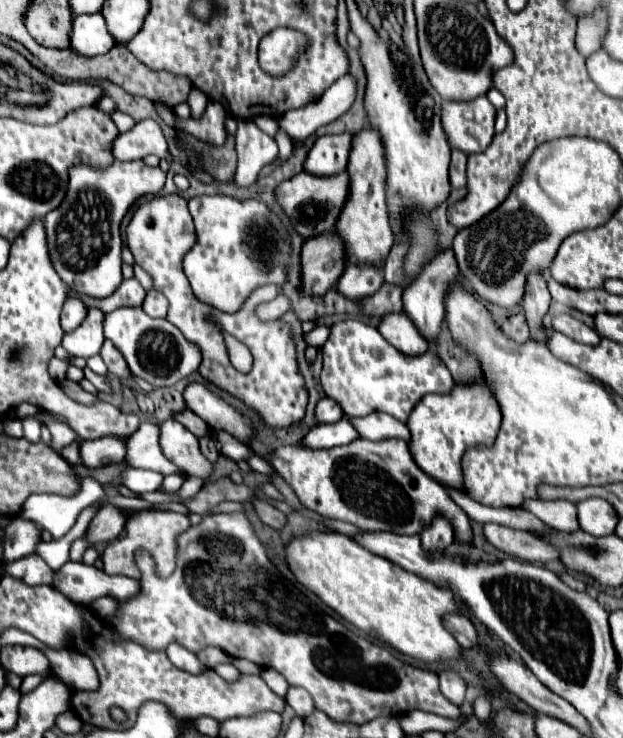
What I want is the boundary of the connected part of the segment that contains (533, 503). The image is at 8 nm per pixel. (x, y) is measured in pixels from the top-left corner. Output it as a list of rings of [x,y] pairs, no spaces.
[[[526,500],[522,508],[538,516],[542,522],[546,522],[550,528],[558,532],[572,534],[580,530],[576,506],[568,500]]]

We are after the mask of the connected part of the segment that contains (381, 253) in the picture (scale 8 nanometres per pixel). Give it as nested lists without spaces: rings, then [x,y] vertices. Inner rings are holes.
[[[364,128],[352,140],[352,152],[348,162],[350,176],[350,196],[336,224],[338,236],[344,240],[348,250],[348,264],[356,262],[378,262],[388,256],[388,248],[394,244],[394,234],[388,224],[388,208],[386,208],[386,158],[384,158],[384,142],[380,132],[374,128]]]

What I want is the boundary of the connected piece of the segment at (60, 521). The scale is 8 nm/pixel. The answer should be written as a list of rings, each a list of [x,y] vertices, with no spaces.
[[[92,476],[84,478],[84,492],[74,498],[64,498],[56,494],[34,494],[26,500],[20,516],[28,518],[42,528],[46,528],[54,540],[62,538],[76,522],[78,514],[94,504],[96,500],[104,498],[104,488]]]

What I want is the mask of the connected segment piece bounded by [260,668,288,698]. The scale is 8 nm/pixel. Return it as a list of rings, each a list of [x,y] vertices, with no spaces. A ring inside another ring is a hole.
[[[262,668],[260,676],[262,676],[262,680],[264,680],[278,696],[282,696],[282,698],[286,696],[286,692],[288,692],[288,682],[286,682],[286,678],[284,678],[282,674],[276,674],[276,670]]]

